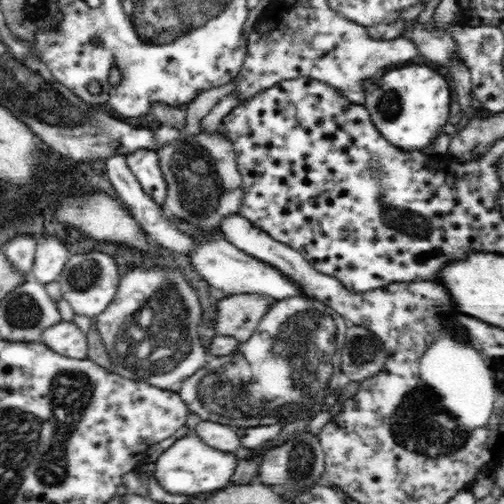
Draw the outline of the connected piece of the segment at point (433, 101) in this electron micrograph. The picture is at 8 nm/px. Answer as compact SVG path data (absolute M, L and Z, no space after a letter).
M402 64L386 70L377 87L366 94L365 107L372 122L390 144L402 151L423 150L443 132L450 112L450 84L435 69Z

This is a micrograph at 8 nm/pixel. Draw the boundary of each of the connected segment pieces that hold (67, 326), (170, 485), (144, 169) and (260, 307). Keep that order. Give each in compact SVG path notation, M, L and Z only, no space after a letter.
M61 321L46 328L41 333L41 342L62 356L78 360L87 358L87 334L73 322Z
M188 434L164 450L154 463L154 478L170 494L194 495L212 492L230 485L237 458L208 446L198 435Z
M140 149L125 156L128 167L141 184L144 193L148 194L156 205L163 207L166 201L168 185L162 175L157 151Z
M238 293L217 300L216 335L232 336L246 342L252 338L274 301L256 293Z

